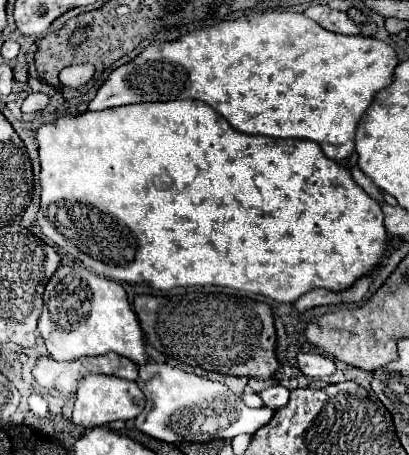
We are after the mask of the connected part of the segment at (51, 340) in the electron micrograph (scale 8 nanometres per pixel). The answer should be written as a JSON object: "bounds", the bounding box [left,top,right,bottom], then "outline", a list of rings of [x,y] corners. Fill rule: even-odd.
{"bounds":[39,266,149,366],"outline":[[[59,266],[45,286],[43,302],[39,334],[53,360],[63,362],[115,352],[123,358],[129,358],[137,366],[147,364],[149,356],[145,350],[139,318],[119,282],[91,274],[81,266]]]}

